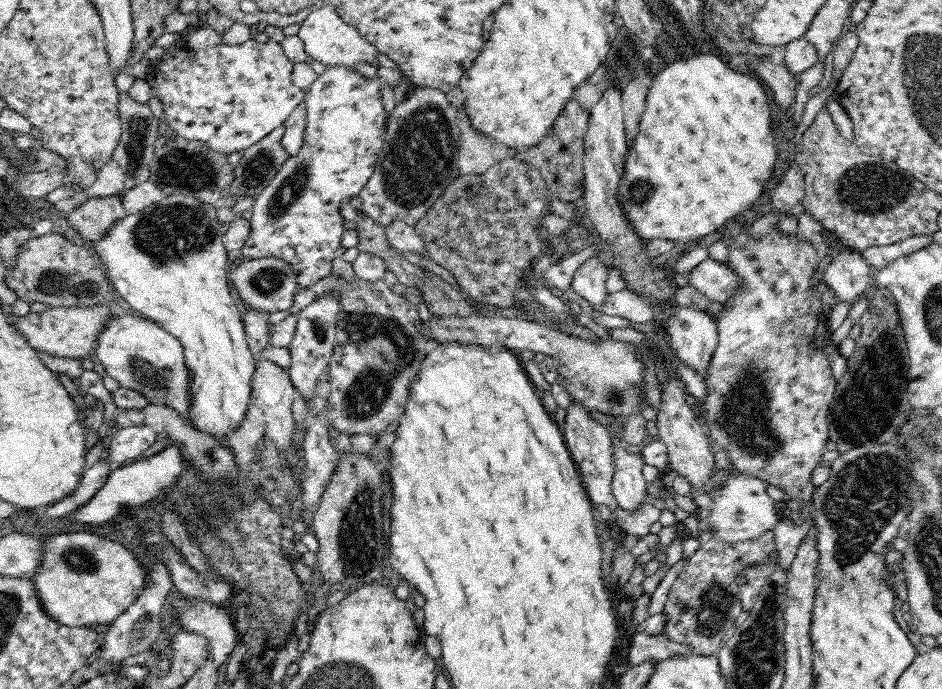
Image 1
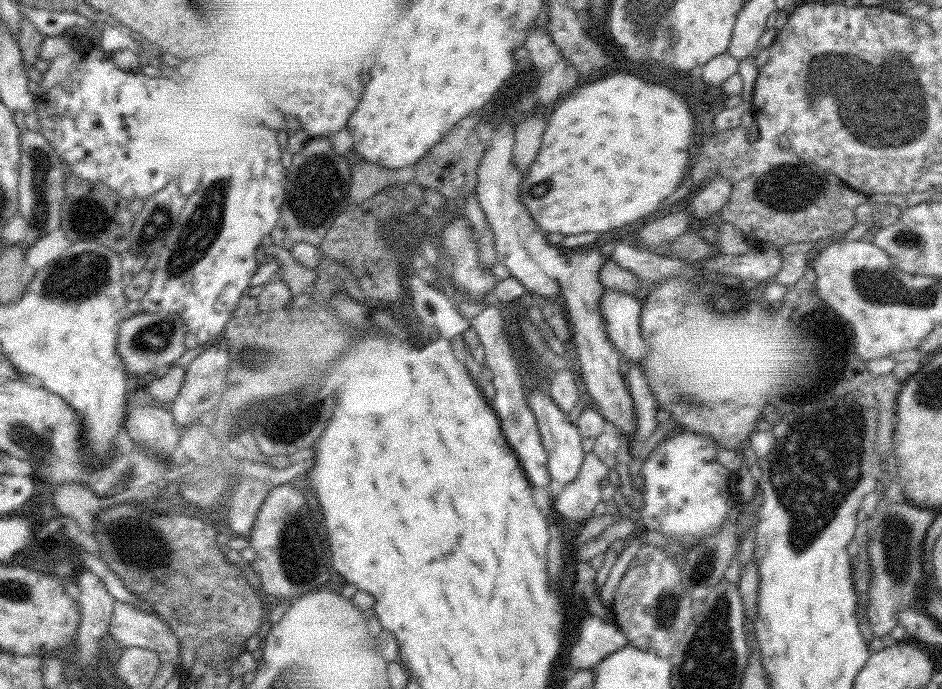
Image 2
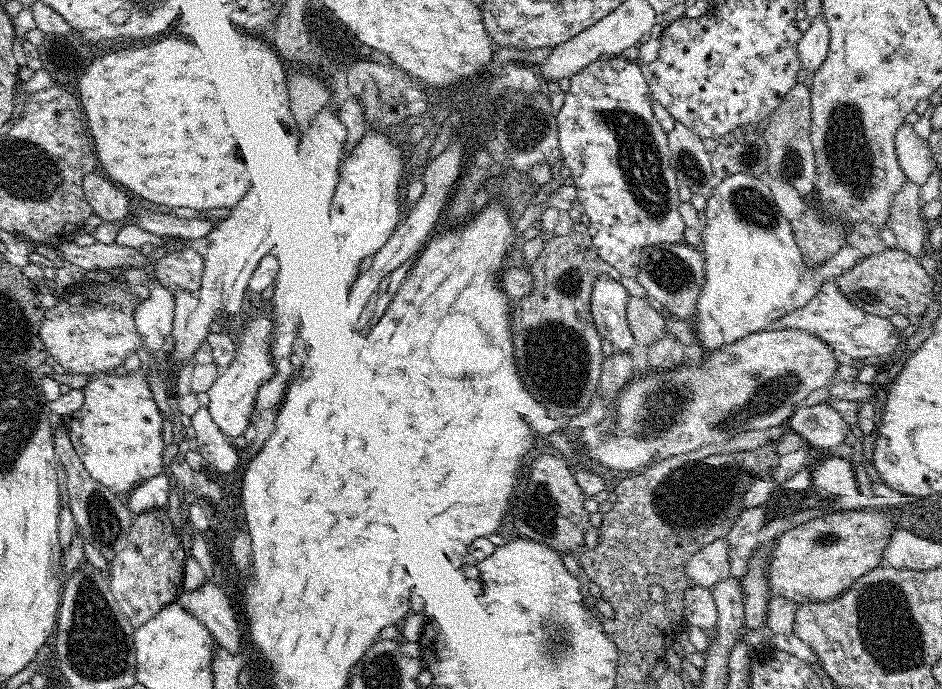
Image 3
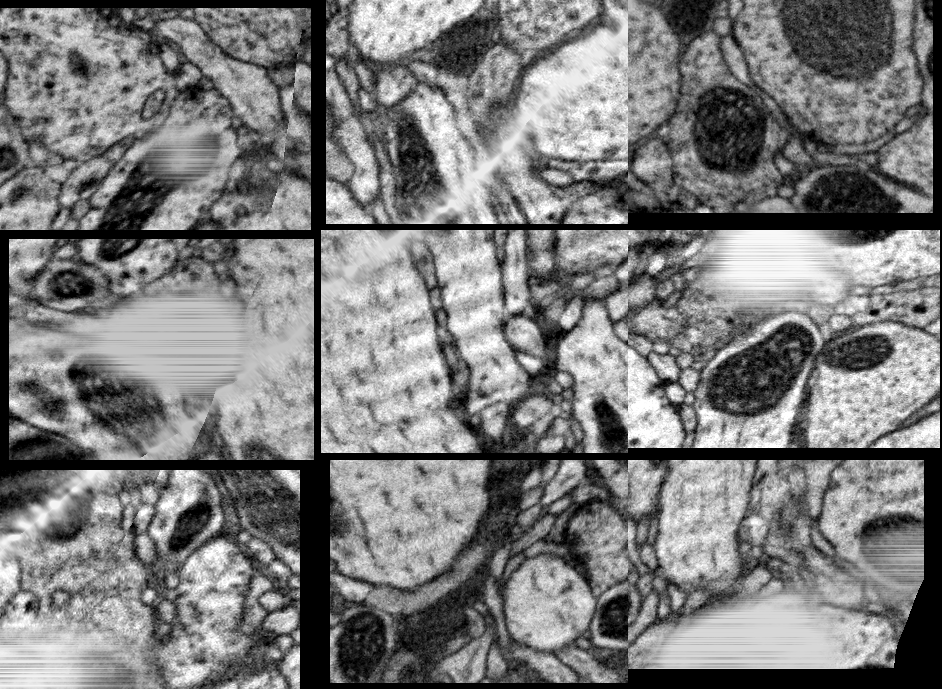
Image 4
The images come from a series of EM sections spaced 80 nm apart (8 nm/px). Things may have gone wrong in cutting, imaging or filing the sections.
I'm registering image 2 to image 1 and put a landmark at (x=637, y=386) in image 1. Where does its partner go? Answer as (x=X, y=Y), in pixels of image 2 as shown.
(x=563, y=357)

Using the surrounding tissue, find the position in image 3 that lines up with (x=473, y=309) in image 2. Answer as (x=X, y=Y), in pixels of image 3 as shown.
(x=352, y=258)

